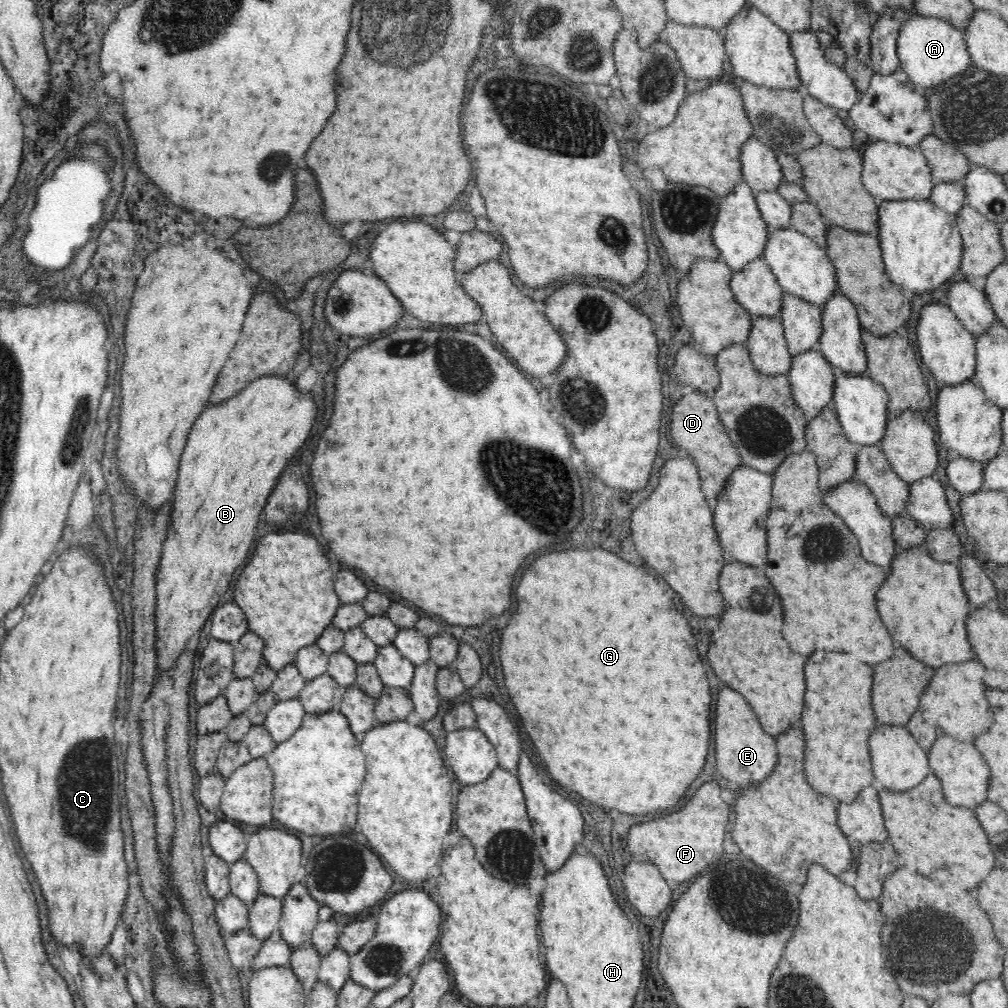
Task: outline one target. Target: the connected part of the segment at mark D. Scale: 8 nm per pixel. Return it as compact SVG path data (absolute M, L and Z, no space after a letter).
M686 390L683 398L673 406L671 416L672 424L668 436L674 442L674 449L682 448L689 452L689 456L699 468L699 480L706 501L714 508L719 492L730 478L730 473L741 466L741 456L720 421L711 394Z

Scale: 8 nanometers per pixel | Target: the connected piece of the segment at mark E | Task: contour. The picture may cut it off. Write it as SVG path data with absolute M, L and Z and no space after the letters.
M724 686L720 688L716 702L714 740L718 775L728 780L732 788L758 785L758 782L770 776L777 765L779 756L775 738L762 728L757 714L751 709L750 703L742 698L742 694Z

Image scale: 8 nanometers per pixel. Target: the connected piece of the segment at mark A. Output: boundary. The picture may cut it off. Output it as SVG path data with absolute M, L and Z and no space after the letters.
M921 15L910 18L902 26L896 41L900 70L904 71L912 82L926 90L929 90L930 86L956 79L973 69L964 31L940 18Z

